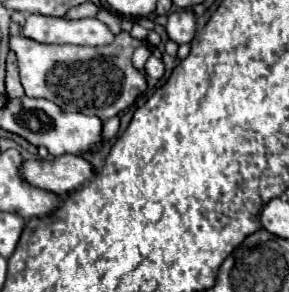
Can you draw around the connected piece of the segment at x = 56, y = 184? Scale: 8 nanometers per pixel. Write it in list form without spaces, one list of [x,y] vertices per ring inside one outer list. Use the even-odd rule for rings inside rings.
[[[60,155],[52,161],[24,161],[20,173],[34,187],[48,189],[58,195],[68,195],[94,177],[92,165],[80,155]]]

